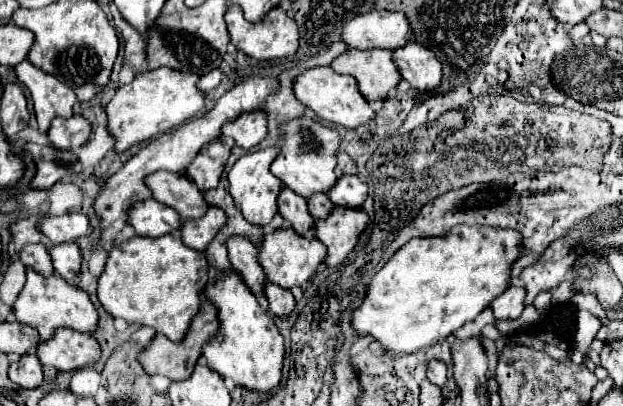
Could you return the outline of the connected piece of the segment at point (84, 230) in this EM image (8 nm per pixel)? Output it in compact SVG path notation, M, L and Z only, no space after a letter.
M81 212L63 214L63 216L45 216L41 220L41 230L47 238L51 238L55 244L77 240L83 236L89 236L93 232L89 218Z

